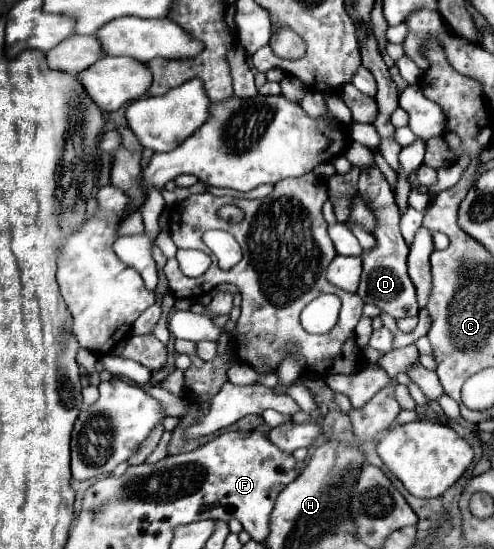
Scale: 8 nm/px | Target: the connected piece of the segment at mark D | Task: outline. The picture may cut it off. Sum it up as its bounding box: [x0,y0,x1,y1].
[357,166,419,318]

